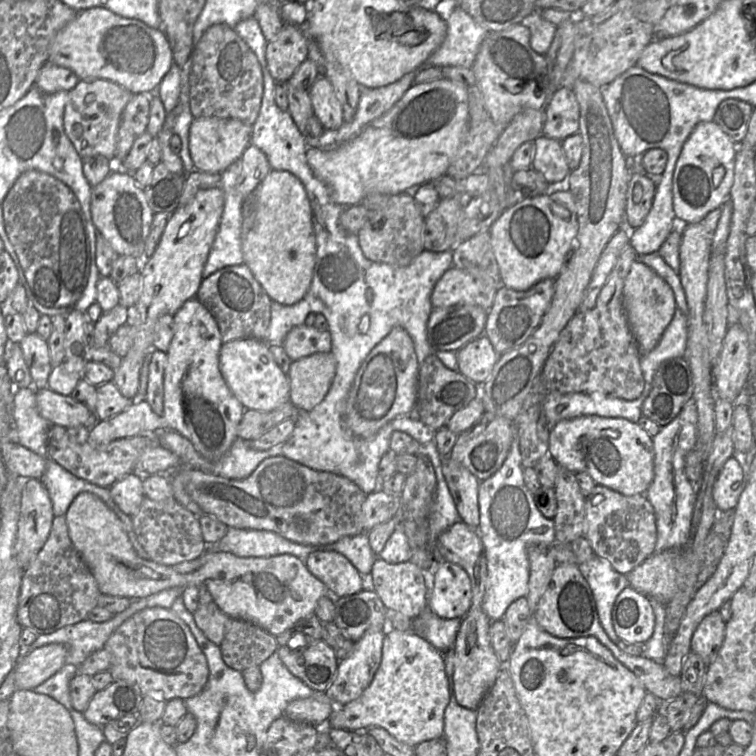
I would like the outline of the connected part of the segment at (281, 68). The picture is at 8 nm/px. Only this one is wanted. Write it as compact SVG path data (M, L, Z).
M284 23L278 34L267 43L267 68L276 83L285 83L294 74L296 69L308 58L309 37L299 26Z

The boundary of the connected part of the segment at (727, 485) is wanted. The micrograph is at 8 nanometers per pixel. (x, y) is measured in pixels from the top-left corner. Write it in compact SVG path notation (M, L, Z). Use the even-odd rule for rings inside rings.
M731 457L724 464L713 487L713 499L719 513L731 513L735 509L745 482L745 470L735 457Z

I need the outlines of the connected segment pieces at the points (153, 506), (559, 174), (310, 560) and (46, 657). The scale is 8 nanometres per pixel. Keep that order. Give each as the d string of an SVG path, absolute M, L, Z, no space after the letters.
M145 497L139 512L131 518L138 541L150 555L150 559L157 563L173 567L181 562L195 560L207 551L199 516L175 498L154 501Z
M542 133L533 143L535 150L531 168L540 172L550 184L561 184L571 172L561 142Z
M314 551L304 559L304 563L310 573L322 581L328 593L334 597L355 594L369 588L366 578L344 555L336 551Z
M50 643L22 656L15 666L17 689L34 689L55 674L66 662L67 648Z

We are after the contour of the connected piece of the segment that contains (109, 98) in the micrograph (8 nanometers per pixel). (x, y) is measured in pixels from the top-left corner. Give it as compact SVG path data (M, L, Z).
M106 79L79 80L67 92L63 114L64 131L81 158L102 155L114 160L118 127L123 110L132 95L117 83Z

